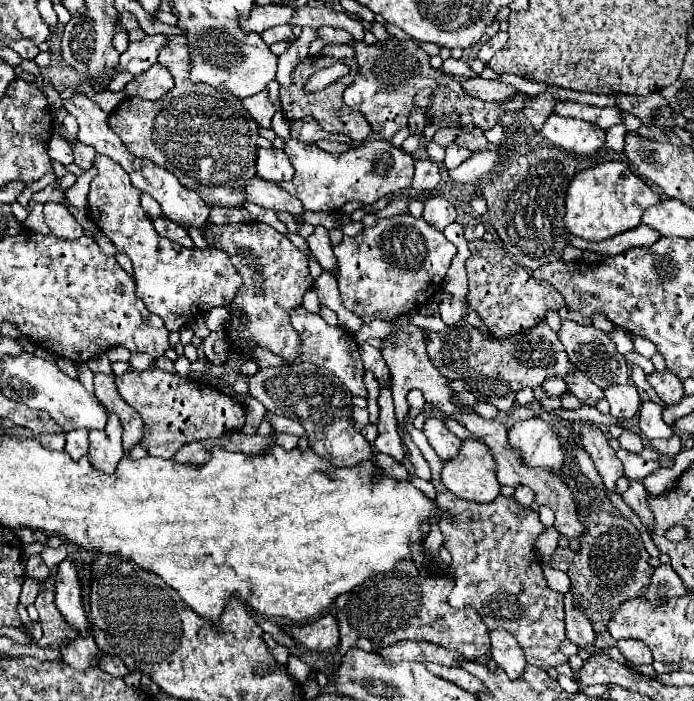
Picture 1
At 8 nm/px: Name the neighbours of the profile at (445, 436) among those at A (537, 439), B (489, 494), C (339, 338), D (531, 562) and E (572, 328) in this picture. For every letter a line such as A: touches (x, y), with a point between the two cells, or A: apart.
A: apart
B: touches (456, 455)
C: apart
D: touches (431, 446)
E: apart

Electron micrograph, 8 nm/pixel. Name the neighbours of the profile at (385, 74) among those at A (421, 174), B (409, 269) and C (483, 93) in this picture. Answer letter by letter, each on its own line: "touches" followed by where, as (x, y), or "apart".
A: apart
B: apart
C: touches (482, 99)

